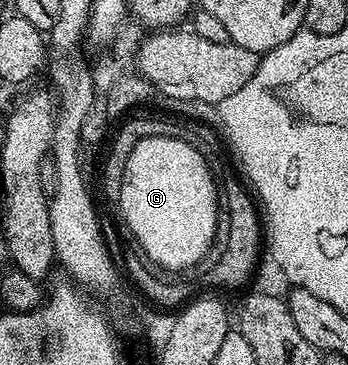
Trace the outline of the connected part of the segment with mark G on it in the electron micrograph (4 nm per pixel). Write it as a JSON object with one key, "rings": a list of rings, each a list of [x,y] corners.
{"rings":[[[177,134],[168,136],[152,136],[151,138],[143,138],[143,142],[139,142],[139,146],[135,146],[135,150],[131,150],[131,158],[127,158],[127,166],[125,167],[121,180],[121,216],[125,219],[125,224],[129,227],[128,235],[136,240],[142,252],[153,259],[154,264],[158,264],[160,268],[172,268],[174,270],[189,270],[196,266],[205,253],[208,252],[213,245],[213,238],[217,235],[217,185],[215,183],[214,173],[211,171],[210,161],[202,156],[198,148],[194,148],[188,140]]]}

